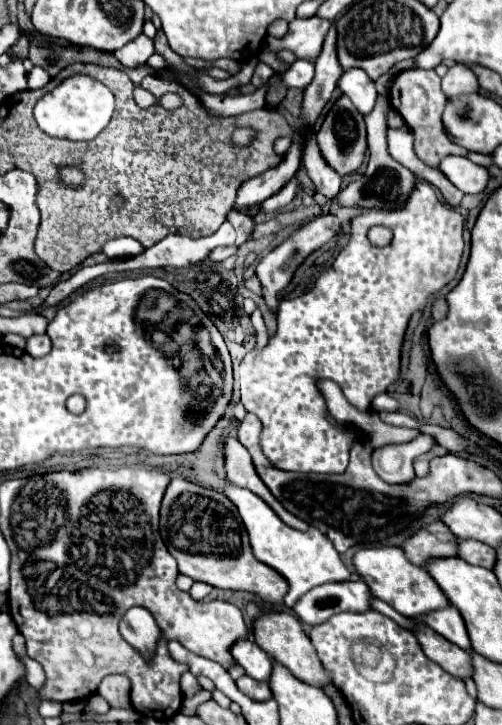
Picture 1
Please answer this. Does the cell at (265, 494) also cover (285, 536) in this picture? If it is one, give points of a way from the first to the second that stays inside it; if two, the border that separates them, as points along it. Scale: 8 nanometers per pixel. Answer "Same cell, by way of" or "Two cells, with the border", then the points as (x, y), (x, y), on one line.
Two cells, with the border (230, 483), (231, 485), (247, 488), (260, 496), (276, 512), (281, 521), (288, 524), (288, 526), (300, 529), (301, 531), (308, 531), (309, 527)

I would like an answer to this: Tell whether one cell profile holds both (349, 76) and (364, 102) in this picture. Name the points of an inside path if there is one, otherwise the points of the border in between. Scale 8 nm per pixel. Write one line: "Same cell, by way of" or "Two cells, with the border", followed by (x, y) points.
Same cell, by way of (356, 89)

